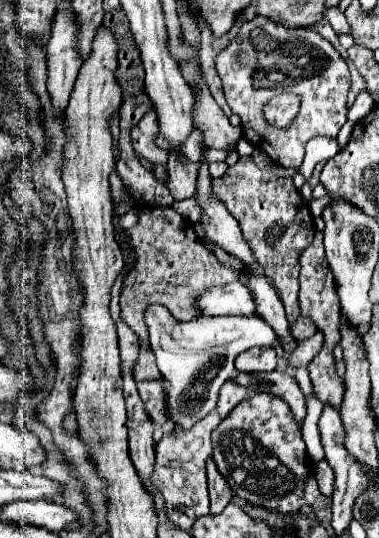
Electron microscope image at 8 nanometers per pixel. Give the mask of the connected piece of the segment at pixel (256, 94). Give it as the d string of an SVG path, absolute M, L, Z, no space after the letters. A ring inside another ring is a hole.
M253 17L251 21L243 21L237 37L229 43L229 47L225 51L219 53L219 57L215 59L217 63L217 73L223 81L223 93L225 99L231 107L231 111L235 115L241 117L241 129L243 129L243 137L261 153L265 153L275 165L281 167L293 167L299 169L299 165L303 163L305 157L305 145L309 139L317 137L317 135L329 135L329 137L337 137L341 127L347 121L347 95L349 95L349 85L351 85L351 77L349 77L349 67L345 63L345 59L335 51L335 47L325 41L317 31L309 31L309 29L287 29L275 21L271 21L269 17ZM291 91L295 95L299 95L301 99L301 111L297 115L297 119L293 121L293 125L289 129L275 129L271 127L263 113L261 107L275 95Z

